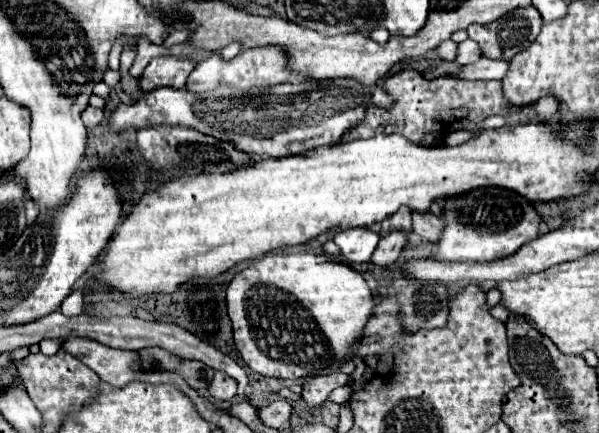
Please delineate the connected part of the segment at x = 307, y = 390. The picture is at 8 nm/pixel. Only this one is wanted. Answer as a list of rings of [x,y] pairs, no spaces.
[[[342,372],[308,378],[302,388],[302,400],[306,404],[306,410],[312,412],[314,408],[322,408],[328,398],[328,388],[338,388],[346,382],[348,382],[348,374],[342,374]]]

